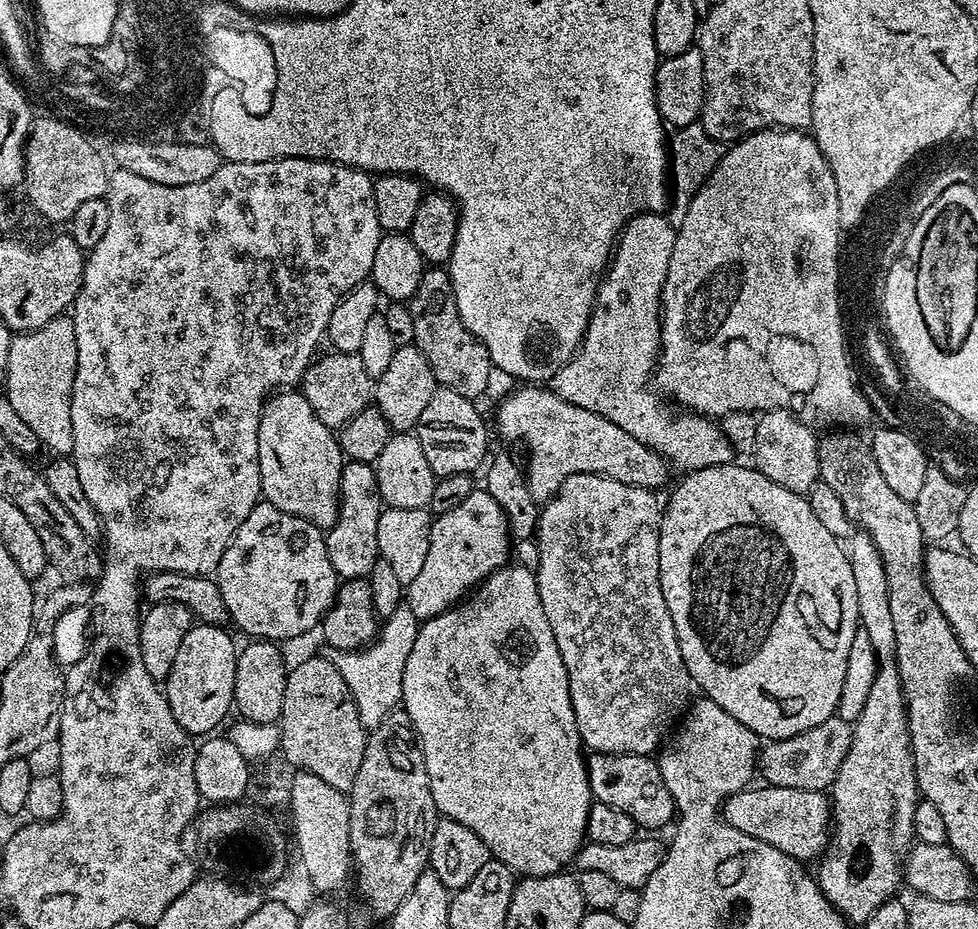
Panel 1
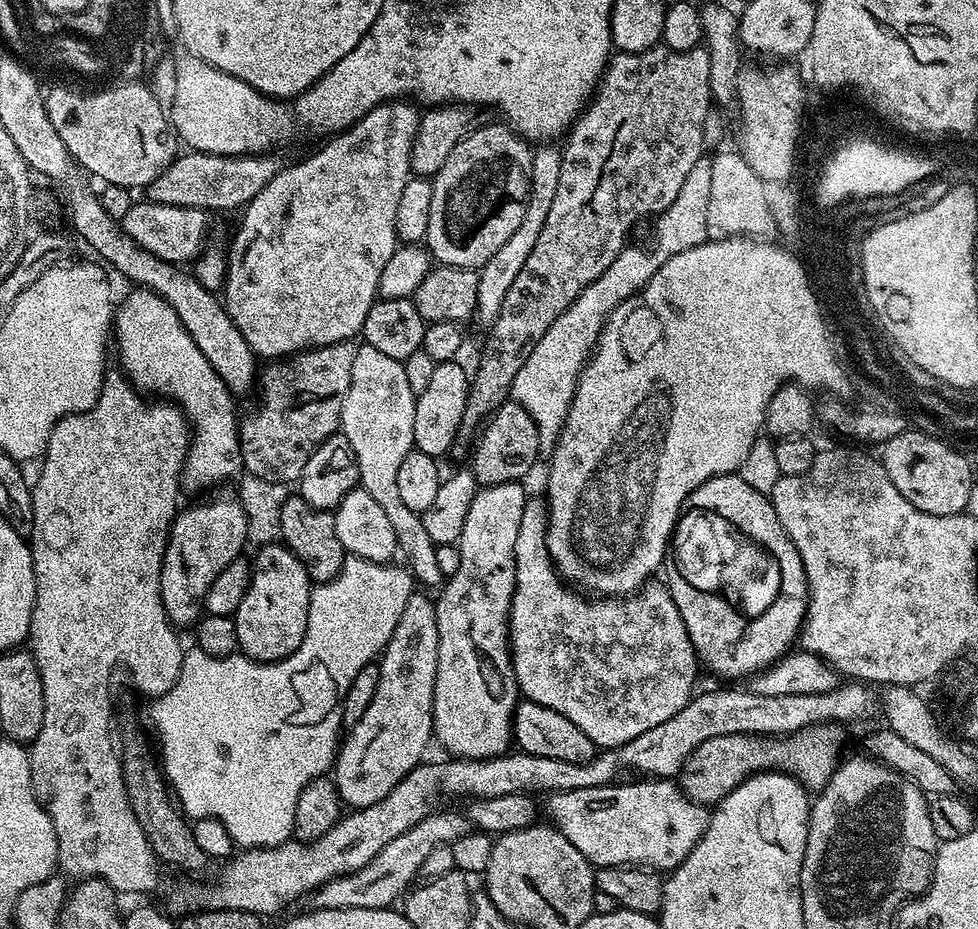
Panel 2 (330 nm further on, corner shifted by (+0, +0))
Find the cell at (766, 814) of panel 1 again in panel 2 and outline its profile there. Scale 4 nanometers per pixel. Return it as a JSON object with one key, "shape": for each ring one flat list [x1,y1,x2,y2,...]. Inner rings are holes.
{"shape":[[675,779,637,781,637,784,613,782,602,788,554,792,547,797,551,823,596,868,643,866,649,870,671,870,687,858,706,830,709,809,694,803]]}

